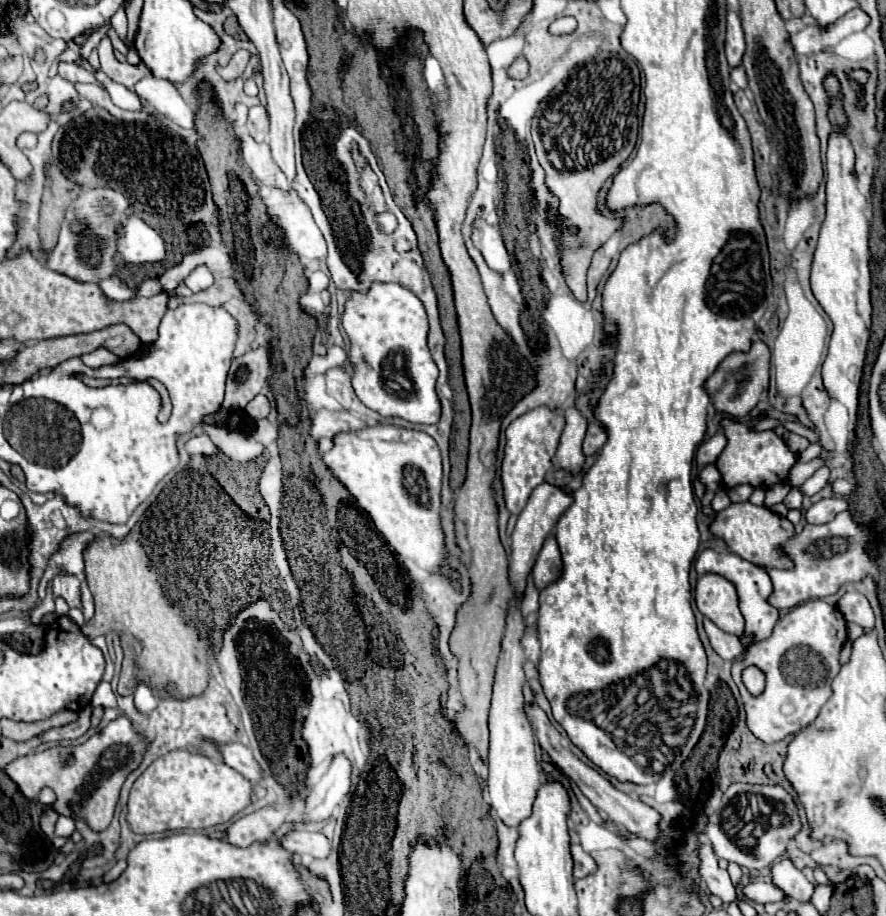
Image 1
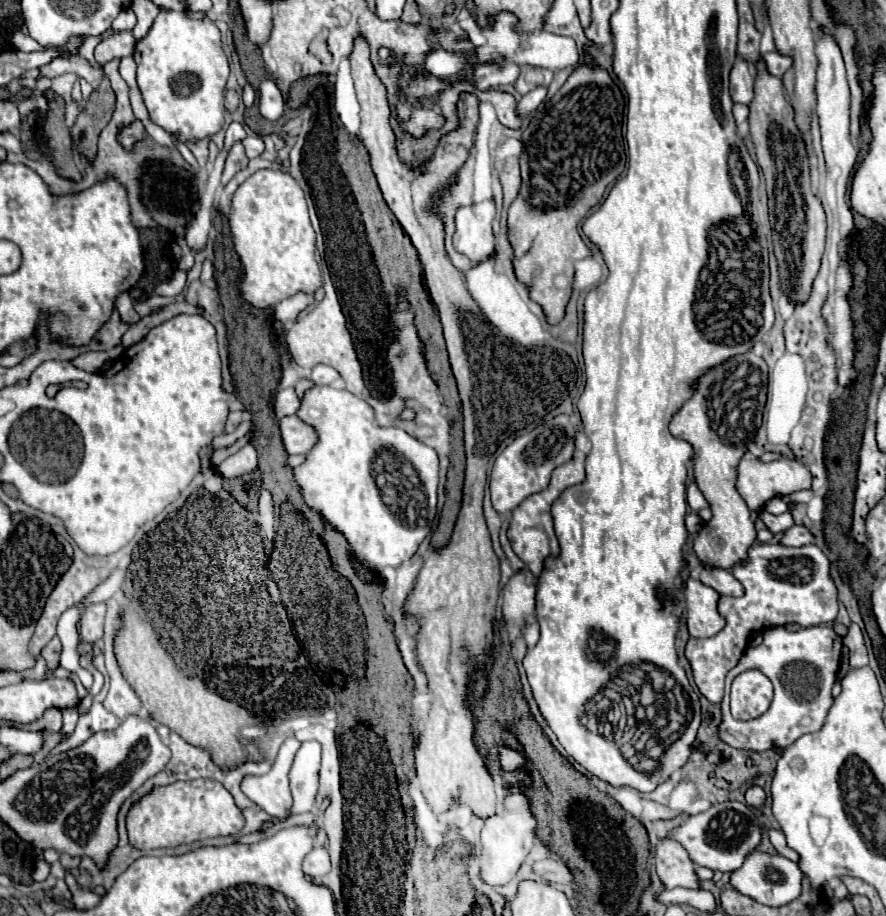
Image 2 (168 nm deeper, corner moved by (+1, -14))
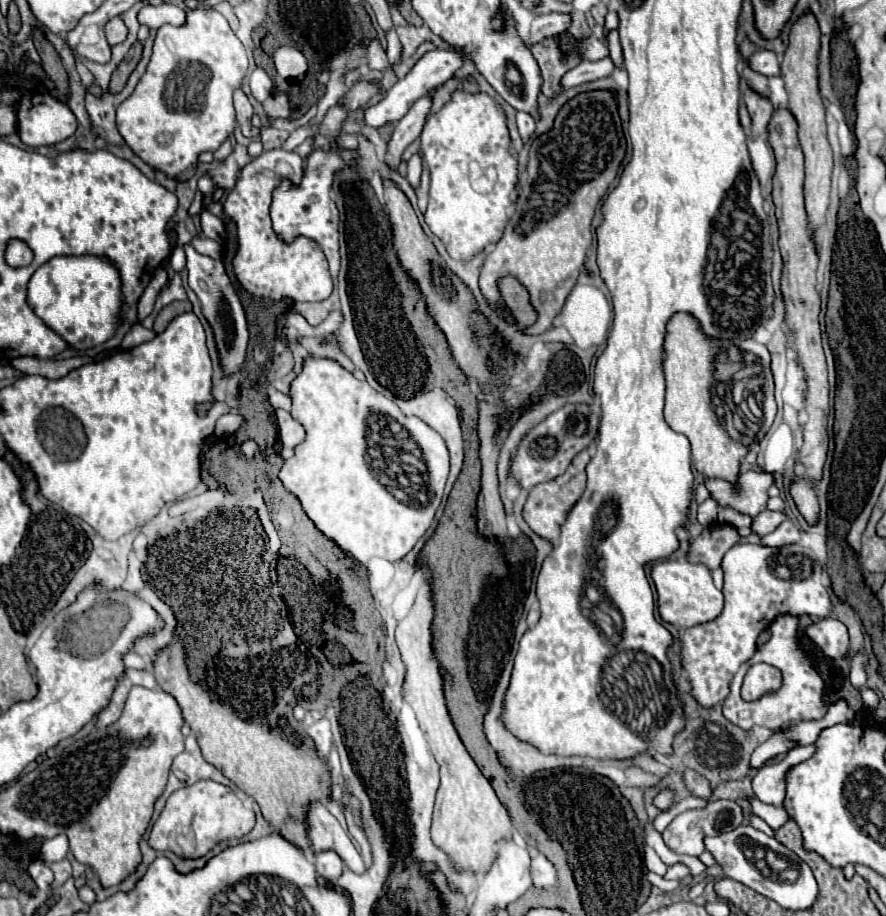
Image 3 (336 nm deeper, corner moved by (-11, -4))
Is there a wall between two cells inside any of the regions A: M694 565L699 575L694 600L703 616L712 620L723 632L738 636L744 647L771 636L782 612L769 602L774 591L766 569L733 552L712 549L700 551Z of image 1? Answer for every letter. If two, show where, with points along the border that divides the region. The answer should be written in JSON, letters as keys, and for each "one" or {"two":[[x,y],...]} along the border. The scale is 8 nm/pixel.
{"A":{"two":[[699,577],[709,572],[718,573],[736,587],[743,619],[740,637]]}}

